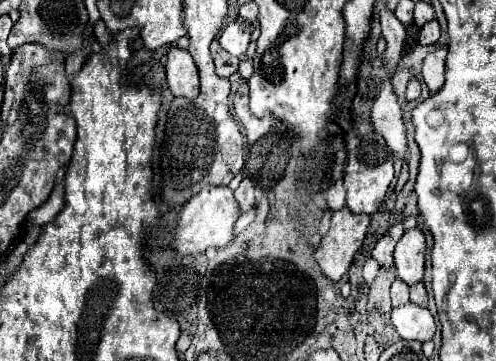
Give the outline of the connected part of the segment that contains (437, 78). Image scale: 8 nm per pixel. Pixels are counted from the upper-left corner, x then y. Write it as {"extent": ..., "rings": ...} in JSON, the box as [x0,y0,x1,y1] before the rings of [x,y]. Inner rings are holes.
{"extent":[423,46,447,94],"rings":[[[443,46],[431,52],[423,62],[423,80],[429,86],[431,94],[441,90],[445,84],[445,58],[447,58],[447,48]]]}

